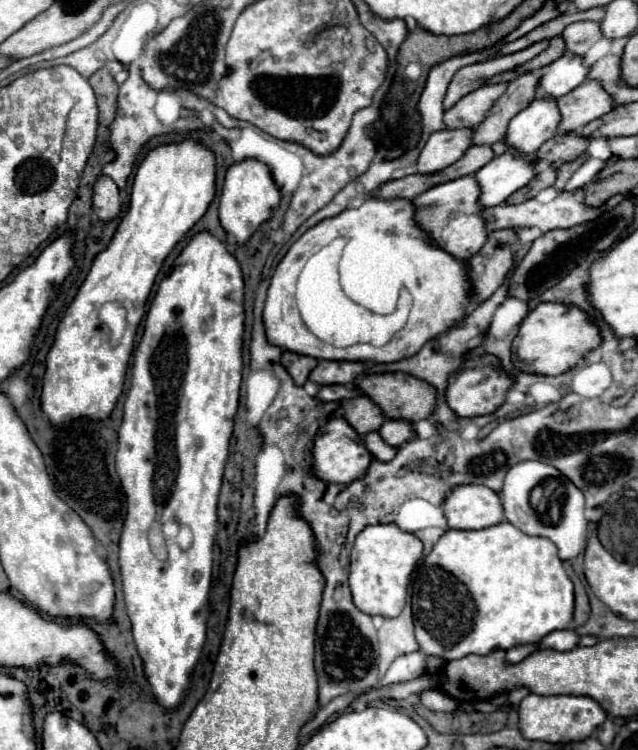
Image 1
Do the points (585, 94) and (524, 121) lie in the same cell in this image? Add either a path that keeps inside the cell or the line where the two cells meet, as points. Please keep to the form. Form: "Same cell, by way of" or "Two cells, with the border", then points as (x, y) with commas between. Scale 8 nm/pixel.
Two cells, with the border (556, 100), (560, 112), (560, 122), (559, 127), (557, 128), (557, 132)

